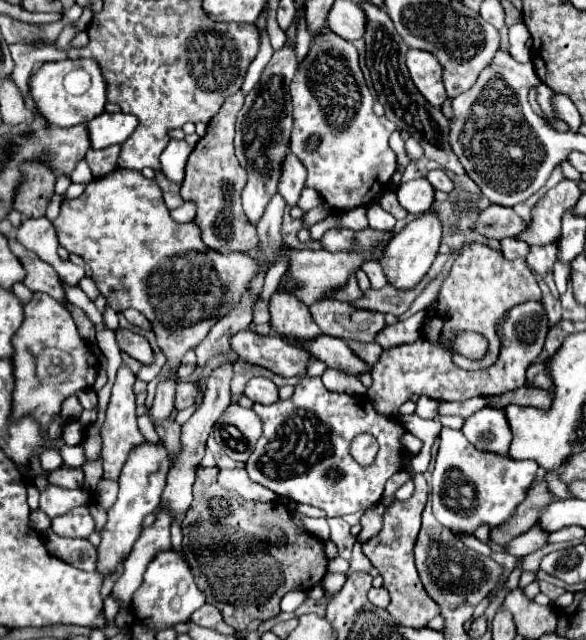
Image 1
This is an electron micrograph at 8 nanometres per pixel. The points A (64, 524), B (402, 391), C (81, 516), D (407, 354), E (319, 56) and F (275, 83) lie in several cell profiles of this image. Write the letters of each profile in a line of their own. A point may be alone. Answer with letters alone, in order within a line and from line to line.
A C
B D
E
F

